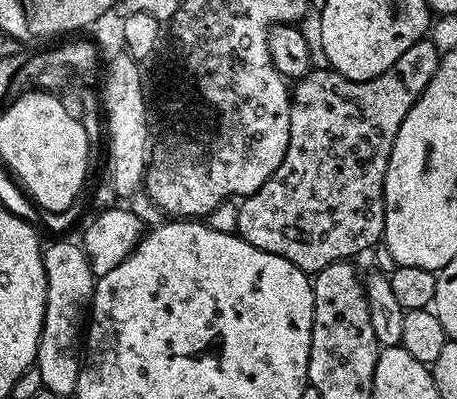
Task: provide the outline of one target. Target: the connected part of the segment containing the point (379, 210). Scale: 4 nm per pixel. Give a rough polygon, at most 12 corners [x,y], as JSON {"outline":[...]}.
{"outline":[[430,39],[293,85],[281,167],[238,236],[314,275],[380,244]]}

